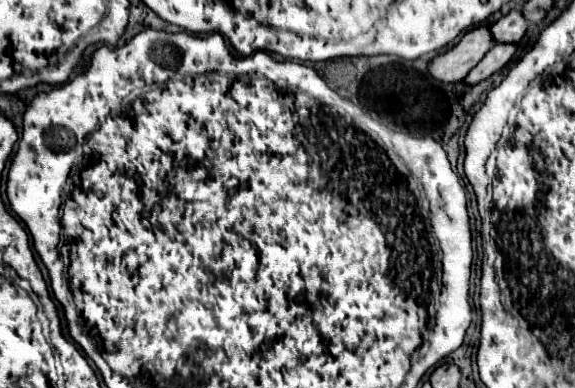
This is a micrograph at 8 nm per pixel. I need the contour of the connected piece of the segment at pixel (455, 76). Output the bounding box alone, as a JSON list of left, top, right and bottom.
[429,25,495,83]

